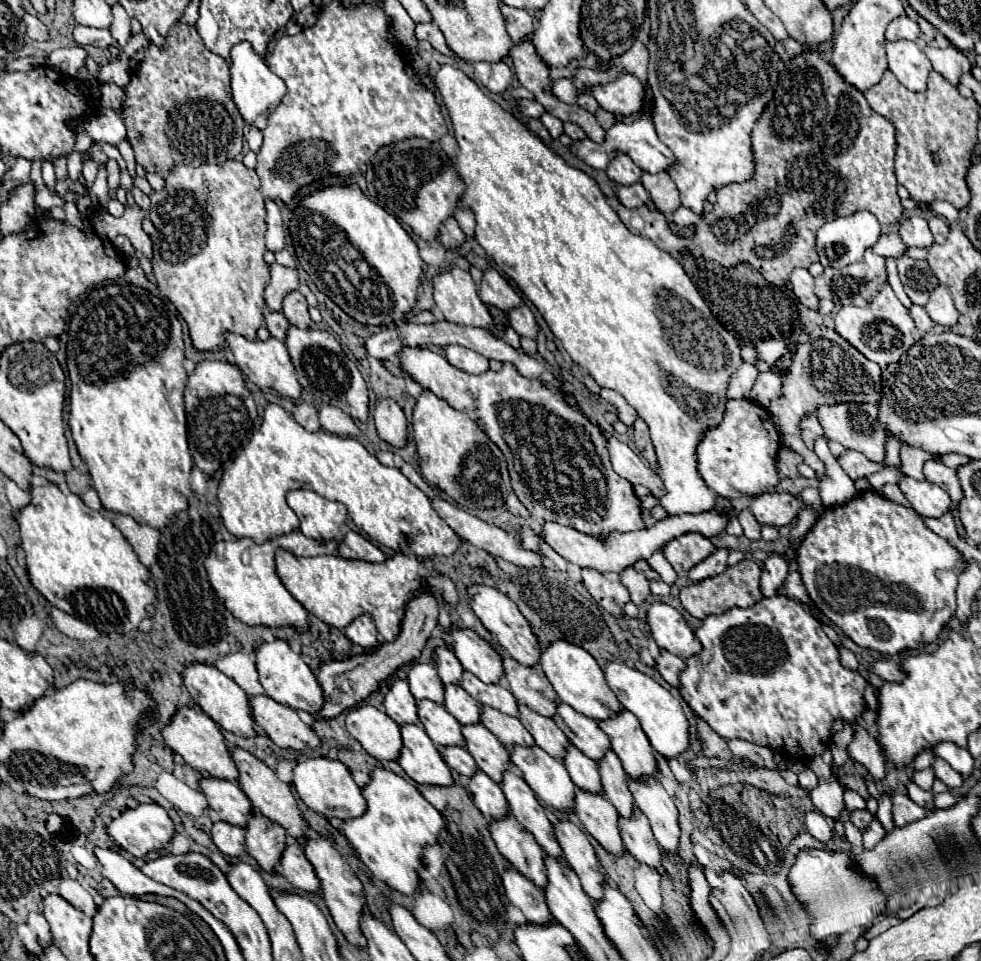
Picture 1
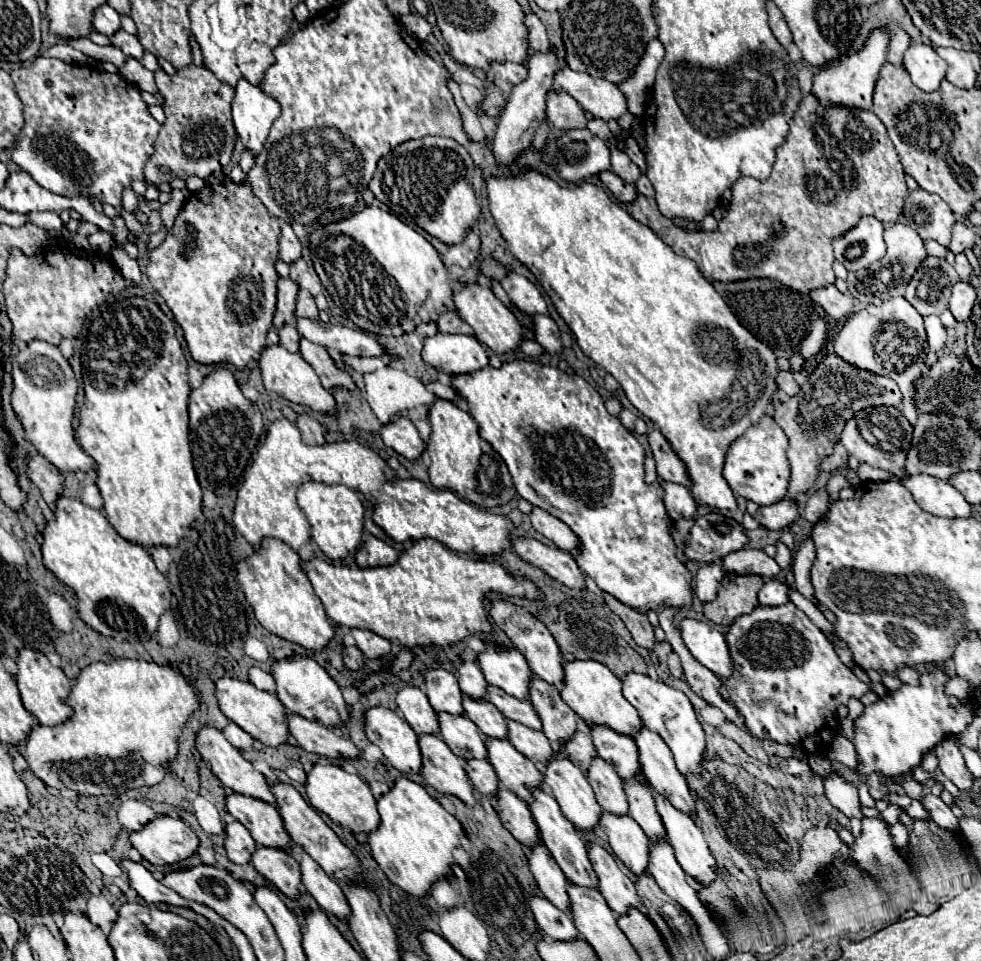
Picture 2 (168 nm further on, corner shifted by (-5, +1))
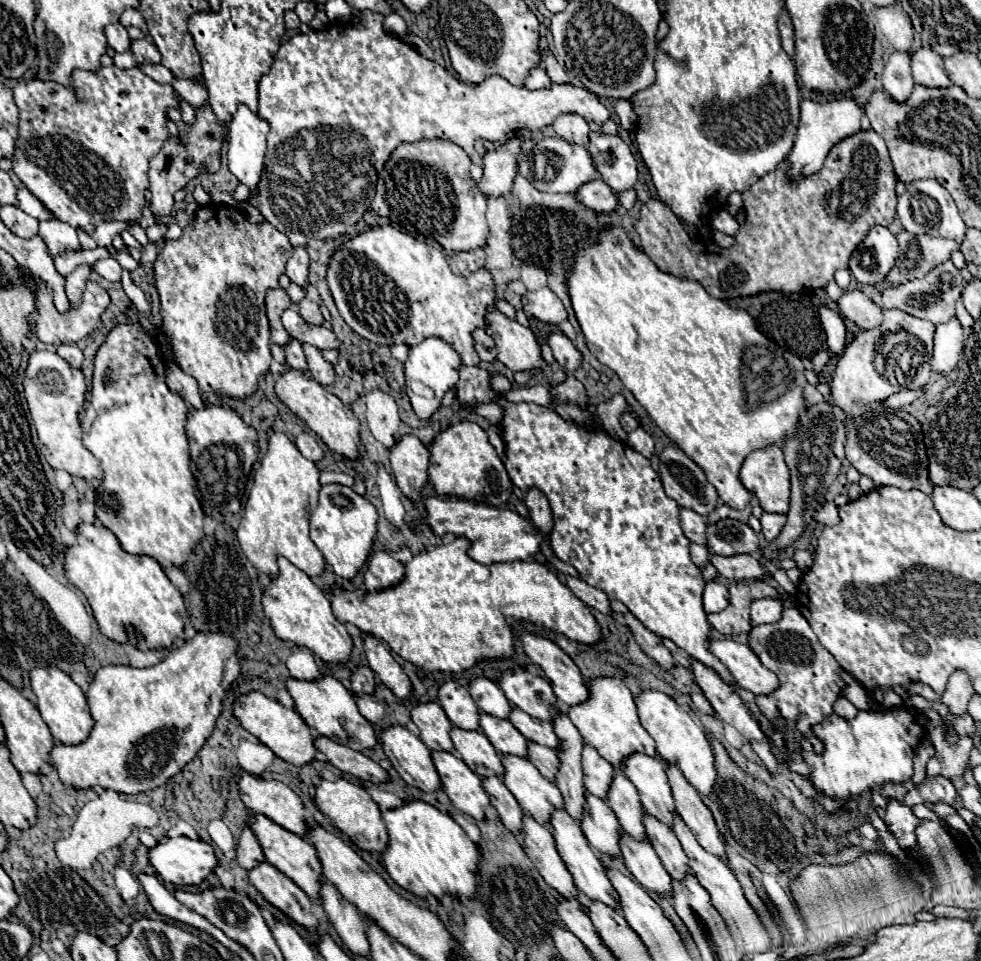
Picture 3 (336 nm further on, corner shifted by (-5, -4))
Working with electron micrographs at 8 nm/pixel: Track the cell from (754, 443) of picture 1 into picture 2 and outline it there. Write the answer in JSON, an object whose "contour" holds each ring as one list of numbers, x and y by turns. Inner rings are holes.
{"contour":[[764,416,764,420,756,428,748,428,748,432,740,436,728,450,724,462,726,482,736,494,756,502,758,506,770,506,784,500,790,482,790,464,786,458,786,448,788,438,784,430,774,422,774,418]]}

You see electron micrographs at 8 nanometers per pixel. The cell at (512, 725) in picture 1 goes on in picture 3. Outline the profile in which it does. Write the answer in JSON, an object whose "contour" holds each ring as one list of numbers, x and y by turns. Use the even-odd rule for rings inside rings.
{"contour":[[528,741,528,761,550,781,554,781,554,775,558,771,558,757,554,749,548,749,540,743]]}

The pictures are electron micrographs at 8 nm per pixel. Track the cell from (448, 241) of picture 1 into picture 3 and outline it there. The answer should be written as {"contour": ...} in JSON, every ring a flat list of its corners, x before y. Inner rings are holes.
{"contour":[[472,249,472,251,462,251,462,253,454,253,450,259,450,269,456,275,470,275,478,269,484,267,484,249]]}

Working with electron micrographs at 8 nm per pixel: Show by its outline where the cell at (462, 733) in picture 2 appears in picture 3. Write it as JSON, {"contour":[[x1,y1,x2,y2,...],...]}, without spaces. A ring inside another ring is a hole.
{"contour":[[452,727,450,731,454,753,480,777,484,775,502,775,504,767,500,763,498,751,492,747,488,737,482,731,464,731]]}

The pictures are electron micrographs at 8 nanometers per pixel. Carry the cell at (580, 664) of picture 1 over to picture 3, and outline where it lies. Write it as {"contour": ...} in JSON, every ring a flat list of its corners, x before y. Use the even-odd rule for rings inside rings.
{"contour":[[592,677,592,681,586,681,586,687,588,687,588,699,568,709,568,717,580,731,584,743,592,745,614,767,620,767,620,761,628,757,630,753,656,755,654,739,640,725,640,719,636,715,634,697,620,679]]}

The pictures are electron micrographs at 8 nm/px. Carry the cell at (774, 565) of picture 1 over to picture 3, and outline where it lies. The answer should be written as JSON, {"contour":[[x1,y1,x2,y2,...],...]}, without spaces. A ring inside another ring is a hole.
{"contour":[[784,595,784,597,774,597,774,599,758,599,752,603,752,611,750,611,750,619,752,625,762,625,762,623,776,623,782,617,782,609,784,609,784,599,794,599,794,595]]}

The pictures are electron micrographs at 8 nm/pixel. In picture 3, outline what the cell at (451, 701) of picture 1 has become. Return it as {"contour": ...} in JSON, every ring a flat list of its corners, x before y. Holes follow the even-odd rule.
{"contour":[[480,713,480,729,498,753,526,757,526,737,508,719,498,719,488,713]]}

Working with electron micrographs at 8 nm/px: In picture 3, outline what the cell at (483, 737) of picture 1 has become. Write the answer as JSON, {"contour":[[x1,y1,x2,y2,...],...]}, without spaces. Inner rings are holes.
{"contour":[[502,755,504,775,502,781,516,797,520,807,528,811,540,825,548,825,554,809,564,805,558,787,540,775,540,771,526,757]]}

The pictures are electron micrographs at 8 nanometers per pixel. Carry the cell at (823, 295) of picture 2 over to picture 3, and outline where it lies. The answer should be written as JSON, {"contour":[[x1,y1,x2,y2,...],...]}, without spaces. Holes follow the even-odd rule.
{"contour":[[846,291,838,301,840,313,860,329,872,329,882,323,882,309,862,291]]}

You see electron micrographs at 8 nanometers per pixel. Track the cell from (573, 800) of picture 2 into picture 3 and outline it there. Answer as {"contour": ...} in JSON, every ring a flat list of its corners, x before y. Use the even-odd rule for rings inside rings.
{"contour":[[584,793,584,817,580,819,580,827,588,843,610,857,620,857,618,837,620,837,620,825,612,809,606,805,606,801,592,797,592,793]]}

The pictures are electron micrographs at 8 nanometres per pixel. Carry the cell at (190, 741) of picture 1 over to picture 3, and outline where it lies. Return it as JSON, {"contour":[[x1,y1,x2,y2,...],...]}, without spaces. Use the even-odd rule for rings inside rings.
{"contour":[[244,769,238,775,238,793,244,805,254,811,262,813,268,819,276,821,284,829,306,837,306,813,300,797,280,781,268,781,256,777]]}

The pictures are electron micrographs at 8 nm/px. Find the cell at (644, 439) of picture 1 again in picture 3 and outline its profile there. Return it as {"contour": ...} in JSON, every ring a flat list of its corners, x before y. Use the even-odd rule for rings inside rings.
{"contour":[[666,447,660,453,660,479,668,497,680,507,690,507,700,515,716,509,716,489,706,481,706,475,696,463,678,447]]}

